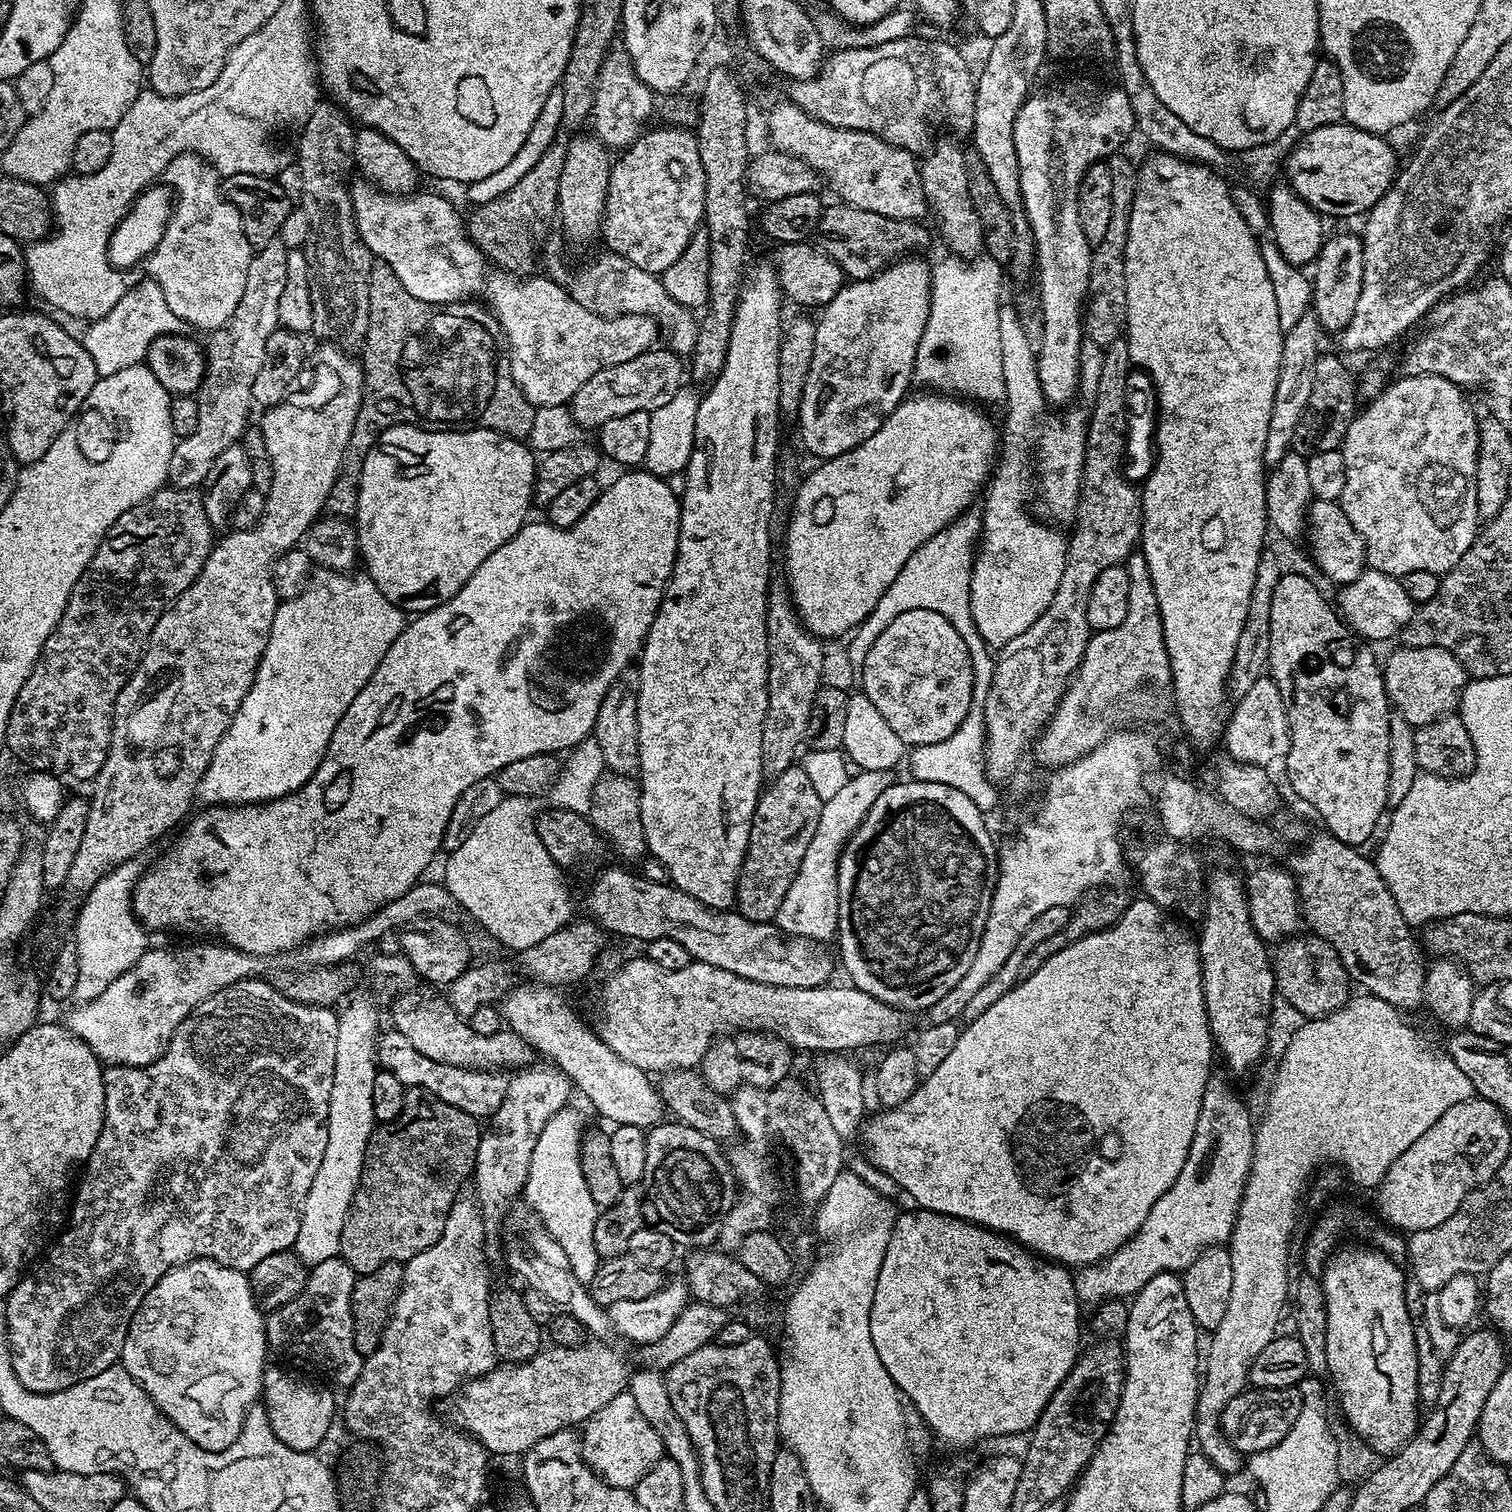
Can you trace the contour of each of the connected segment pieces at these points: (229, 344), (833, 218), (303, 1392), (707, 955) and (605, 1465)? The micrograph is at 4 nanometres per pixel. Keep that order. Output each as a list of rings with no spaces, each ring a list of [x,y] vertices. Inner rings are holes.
[[[278,238],[269,242],[267,246],[255,249],[256,256],[247,261],[246,290],[242,290],[242,298],[238,298],[238,307],[234,314],[221,328],[215,329],[206,343],[206,367],[204,380],[196,391],[198,402],[198,423],[193,434],[181,437],[170,456],[169,473],[174,474],[175,487],[180,489],[197,489],[211,477],[214,470],[214,462],[228,449],[235,445],[247,429],[250,408],[254,406],[253,388],[255,377],[262,366],[262,358],[266,358],[266,338],[274,334],[274,330],[280,327],[278,318],[278,301],[282,295],[282,286],[286,283],[286,258],[290,248]]]
[[[843,202],[830,203],[823,209],[819,231],[825,232],[832,241],[826,245],[826,251],[844,272],[849,281],[865,280],[876,276],[889,264],[907,257],[915,248],[924,248],[928,244],[928,232],[920,222],[886,218],[886,214],[874,214],[874,210],[862,210]]]
[[[265,1367],[264,1387],[262,1389],[262,1403],[268,1417],[270,1426],[276,1437],[290,1450],[299,1452],[316,1452],[319,1444],[328,1436],[328,1427],[332,1424],[332,1415],[337,1415],[338,1404],[332,1401],[332,1396],[324,1388],[287,1372],[284,1368]]]
[[[608,868],[593,882],[592,889],[588,892],[587,915],[610,932],[612,930],[620,936],[629,936],[632,940],[647,942],[658,938],[670,938],[678,942],[678,946],[682,946],[682,950],[686,950],[693,961],[706,962],[722,970],[730,970],[730,974],[738,974],[754,982],[783,988],[819,988],[831,981],[828,979],[832,976],[834,956],[824,949],[827,947],[821,941],[789,938],[775,923],[752,922],[736,910],[708,908],[702,902],[698,902],[698,898],[678,890],[671,882],[661,880],[647,880],[646,877],[635,876],[624,868]]]
[[[626,1390],[610,1398],[602,1410],[584,1421],[582,1431],[578,1436],[579,1455],[592,1472],[615,1488],[635,1489],[642,1474],[646,1474],[646,1470],[650,1470],[659,1460],[665,1459],[662,1438],[658,1438],[654,1426],[646,1422],[646,1417],[638,1411],[638,1402],[634,1402]]]

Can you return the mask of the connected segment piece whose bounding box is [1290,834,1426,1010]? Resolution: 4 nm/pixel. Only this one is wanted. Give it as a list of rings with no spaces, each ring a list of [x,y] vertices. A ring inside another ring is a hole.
[[[1331,834],[1323,835],[1314,837],[1312,841],[1309,839],[1303,845],[1305,848],[1292,856],[1290,871],[1296,878],[1303,923],[1309,924],[1312,927],[1309,929],[1315,935],[1321,936],[1326,942],[1330,942],[1330,946],[1334,946],[1349,977],[1355,983],[1357,980],[1367,995],[1382,998],[1382,1002],[1390,1002],[1390,1006],[1398,1010],[1416,1007],[1419,1009],[1424,1002],[1426,959],[1424,960],[1425,953],[1417,937],[1416,940],[1412,937],[1413,925],[1408,924],[1406,918],[1402,918],[1402,910],[1398,910],[1394,894],[1390,894],[1382,874],[1373,861],[1369,857],[1367,860],[1360,853],[1363,851],[1359,847],[1342,842]]]

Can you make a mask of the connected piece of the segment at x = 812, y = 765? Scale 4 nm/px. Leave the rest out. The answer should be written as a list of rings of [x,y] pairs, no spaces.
[[[853,691],[848,697],[848,706],[846,708],[846,730],[842,733],[842,742],[844,747],[842,752],[839,749],[834,751],[814,751],[806,752],[802,766],[809,775],[814,784],[814,790],[823,800],[833,798],[839,789],[844,786],[848,780],[844,769],[846,758],[858,763],[862,771],[893,770],[897,767],[896,763],[903,758],[906,752],[906,745],[894,730],[886,723],[886,718],[878,714],[874,702],[864,695],[863,691]]]

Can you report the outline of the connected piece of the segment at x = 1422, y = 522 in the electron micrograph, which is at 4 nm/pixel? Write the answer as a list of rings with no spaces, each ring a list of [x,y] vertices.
[[[1400,376],[1396,381],[1393,379],[1380,395],[1369,399],[1364,404],[1365,408],[1363,405],[1350,422],[1342,445],[1346,458],[1346,487],[1342,490],[1338,503],[1346,518],[1350,518],[1350,526],[1354,526],[1354,530],[1358,530],[1358,534],[1364,539],[1364,549],[1368,555],[1367,567],[1397,578],[1414,574],[1414,570],[1430,570],[1443,574],[1451,572],[1462,558],[1462,554],[1466,554],[1466,550],[1470,550],[1470,546],[1476,541],[1478,517],[1475,468],[1478,462],[1480,425],[1478,416],[1472,413],[1472,408],[1464,396],[1467,396],[1465,389],[1441,376]]]

